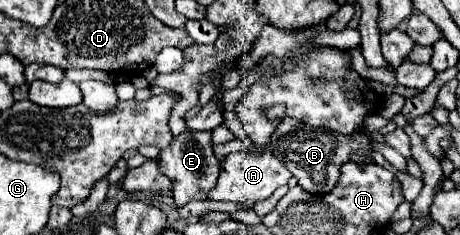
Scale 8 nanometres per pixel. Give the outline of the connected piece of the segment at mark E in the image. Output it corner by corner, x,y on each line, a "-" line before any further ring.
185,130
181,136
175,136
171,144
161,152
159,166
165,174
169,174
173,182
173,198
175,204
181,208
191,200
207,200
207,194
213,190
219,178
219,160
213,156
213,142
211,132
191,132

